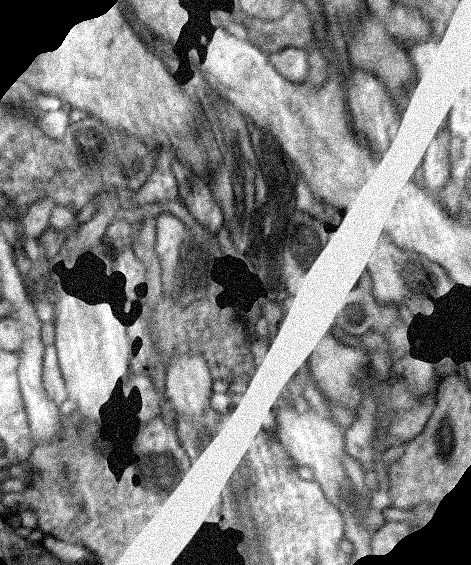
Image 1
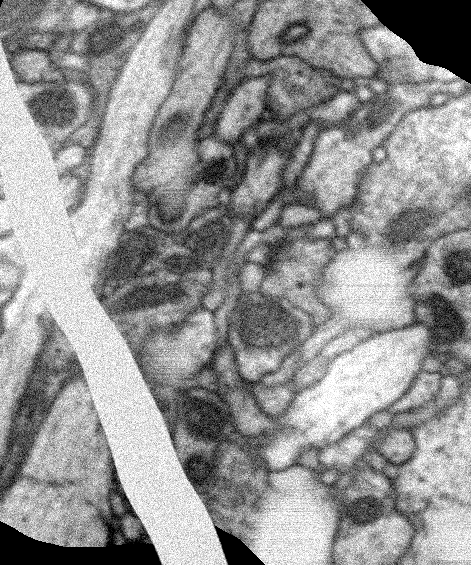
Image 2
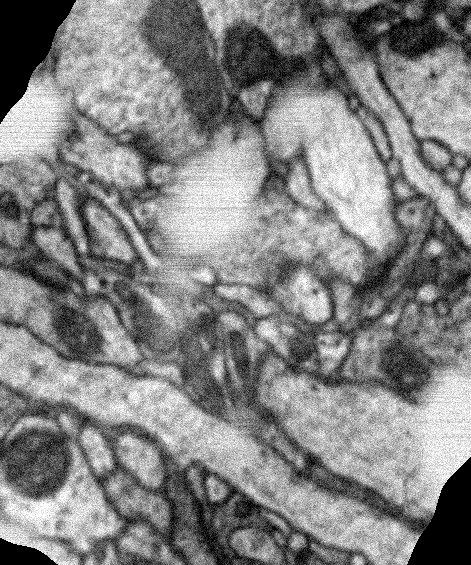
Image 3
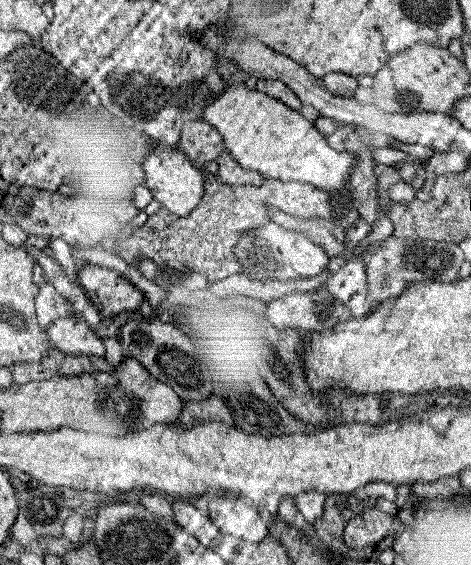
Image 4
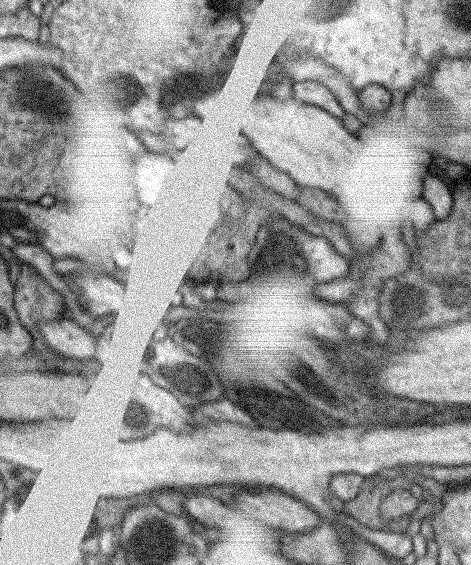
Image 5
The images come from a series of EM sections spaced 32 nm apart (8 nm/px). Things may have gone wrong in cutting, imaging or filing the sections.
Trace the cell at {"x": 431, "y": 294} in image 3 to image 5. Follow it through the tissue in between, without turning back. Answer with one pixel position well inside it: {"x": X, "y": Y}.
{"x": 322, "y": 156}

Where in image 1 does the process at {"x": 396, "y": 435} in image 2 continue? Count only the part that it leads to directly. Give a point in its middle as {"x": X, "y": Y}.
{"x": 8, "y": 335}

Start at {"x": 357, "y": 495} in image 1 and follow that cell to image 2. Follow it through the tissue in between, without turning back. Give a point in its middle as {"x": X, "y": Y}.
{"x": 328, "y": 180}

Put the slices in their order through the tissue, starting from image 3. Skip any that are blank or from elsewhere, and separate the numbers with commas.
3, 4, 1, 5, 2

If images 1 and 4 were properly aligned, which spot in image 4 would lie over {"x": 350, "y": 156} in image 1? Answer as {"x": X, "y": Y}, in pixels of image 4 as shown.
{"x": 225, "y": 479}

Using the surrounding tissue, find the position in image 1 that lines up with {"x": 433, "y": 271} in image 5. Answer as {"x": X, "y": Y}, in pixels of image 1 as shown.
{"x": 92, "y": 170}

